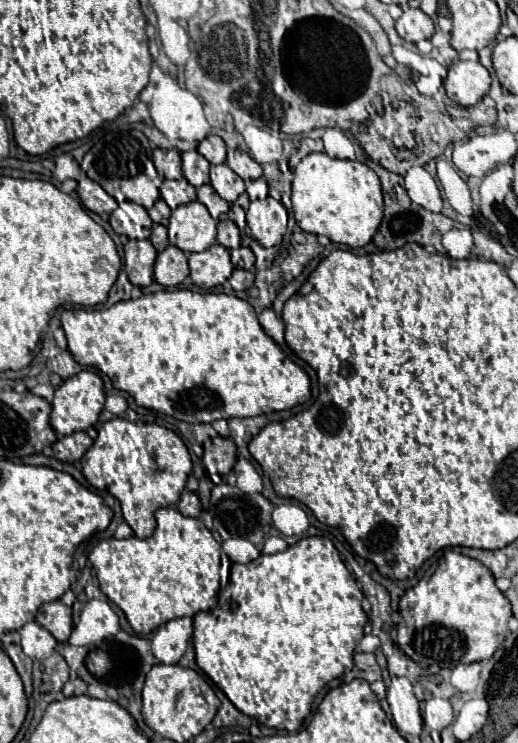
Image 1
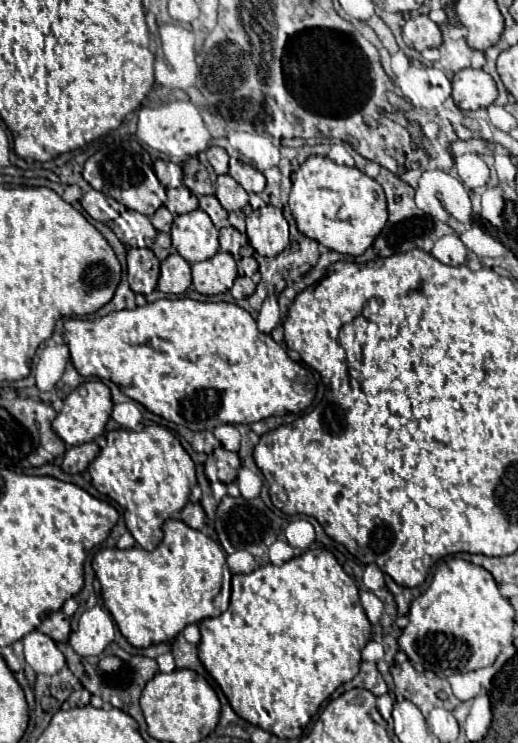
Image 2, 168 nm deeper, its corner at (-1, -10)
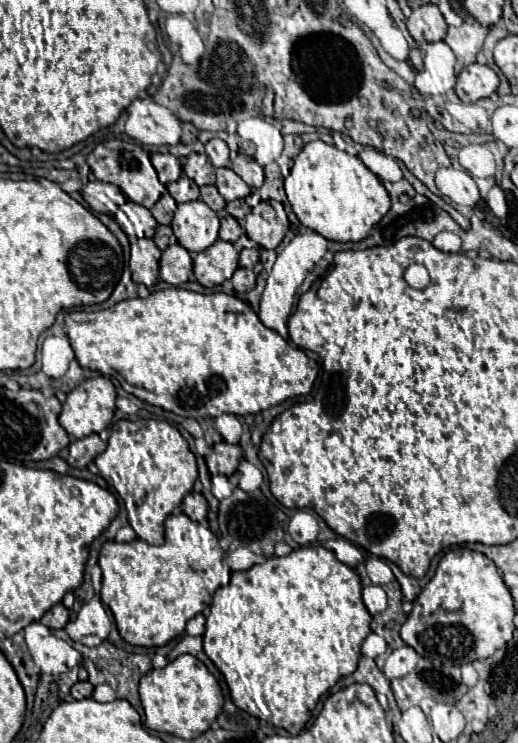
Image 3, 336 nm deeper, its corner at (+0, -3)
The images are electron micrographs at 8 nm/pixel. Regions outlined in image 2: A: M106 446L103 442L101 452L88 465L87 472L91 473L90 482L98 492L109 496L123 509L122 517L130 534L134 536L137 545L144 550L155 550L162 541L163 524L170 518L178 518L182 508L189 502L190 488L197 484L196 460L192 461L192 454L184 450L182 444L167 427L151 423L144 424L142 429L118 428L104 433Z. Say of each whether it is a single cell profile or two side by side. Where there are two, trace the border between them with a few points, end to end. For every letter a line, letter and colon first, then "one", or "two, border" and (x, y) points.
A: one

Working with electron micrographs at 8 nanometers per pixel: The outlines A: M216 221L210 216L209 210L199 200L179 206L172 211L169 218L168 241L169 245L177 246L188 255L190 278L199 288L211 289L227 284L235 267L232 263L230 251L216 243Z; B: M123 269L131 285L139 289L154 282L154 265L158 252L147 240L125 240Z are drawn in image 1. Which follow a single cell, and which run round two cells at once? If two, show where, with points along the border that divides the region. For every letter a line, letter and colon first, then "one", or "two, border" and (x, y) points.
A: two, border (216, 243), (202, 251), (192, 251), (188, 255)
B: one

